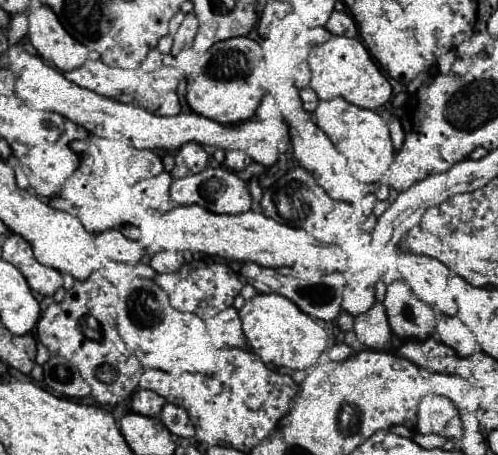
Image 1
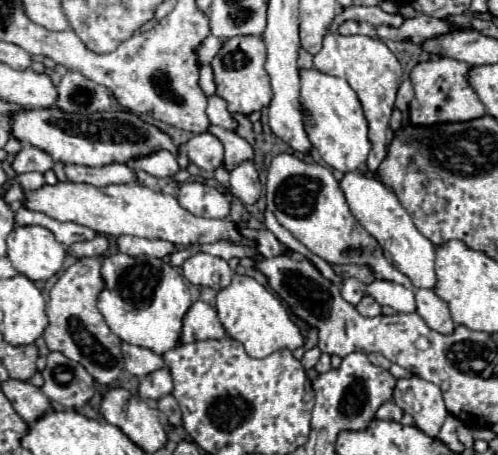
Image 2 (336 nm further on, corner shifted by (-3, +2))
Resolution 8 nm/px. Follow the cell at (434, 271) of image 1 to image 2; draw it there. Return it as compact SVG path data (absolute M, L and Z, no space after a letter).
M351 171L345 173L343 179L339 181L341 191L345 193L347 205L353 213L353 217L379 241L385 259L397 267L401 273L405 273L411 281L413 287L427 287L433 289L435 287L435 245L423 237L417 227L413 225L411 215L403 209L403 205L399 203L399 199L395 197L395 193L385 187L381 181L373 179L371 175L365 175L361 171Z

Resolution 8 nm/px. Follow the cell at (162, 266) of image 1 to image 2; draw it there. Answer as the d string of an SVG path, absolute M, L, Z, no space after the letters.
M197 253L183 263L183 275L187 277L187 281L191 281L193 285L211 287L215 291L229 285L229 273L233 275L225 259L207 253Z

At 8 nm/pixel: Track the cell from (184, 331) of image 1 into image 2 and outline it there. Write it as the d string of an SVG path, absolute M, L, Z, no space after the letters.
M113 253L103 259L101 277L105 287L97 295L97 309L121 341L147 347L157 355L163 355L179 343L183 317L193 301L183 277L169 263L157 257Z

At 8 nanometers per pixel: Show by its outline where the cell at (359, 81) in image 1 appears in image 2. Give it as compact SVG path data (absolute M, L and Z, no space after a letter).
M329 33L323 41L323 49L313 59L313 67L319 69L321 73L345 79L351 85L351 89L357 93L365 119L369 123L371 153L367 157L367 169L371 173L375 173L375 169L387 155L387 137L385 135L387 135L391 111L395 107L395 93L397 93L397 89L401 85L401 77L403 77L401 63L389 51L389 47L379 39L365 37L365 35L343 37L339 33Z

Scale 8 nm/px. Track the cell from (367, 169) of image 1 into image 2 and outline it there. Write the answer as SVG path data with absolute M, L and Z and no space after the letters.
M299 69L299 103L305 109L305 129L311 145L323 161L341 173L365 167L371 143L367 139L367 119L363 115L357 93L345 79L325 75L317 69Z

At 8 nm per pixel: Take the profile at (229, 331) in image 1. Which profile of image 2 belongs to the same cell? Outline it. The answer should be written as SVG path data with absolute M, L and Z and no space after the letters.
M195 301L183 317L183 329L179 341L191 343L199 339L223 339L223 337L227 335L217 319L217 311L203 301Z

